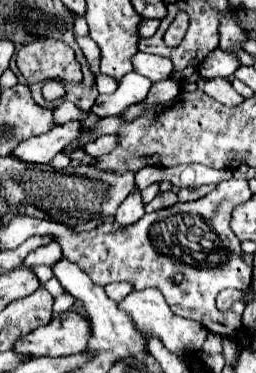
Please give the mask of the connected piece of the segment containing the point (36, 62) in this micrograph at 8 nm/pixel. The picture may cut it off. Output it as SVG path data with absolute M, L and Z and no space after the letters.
M37 40L17 52L17 68L23 76L53 78L71 84L81 82L81 66L73 50L59 40Z

